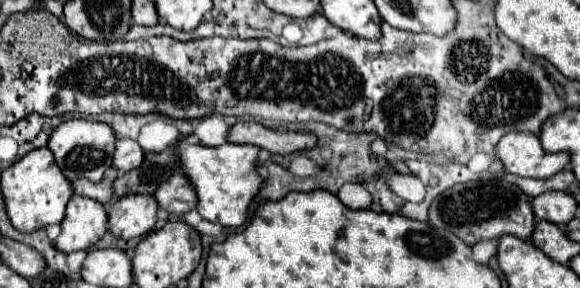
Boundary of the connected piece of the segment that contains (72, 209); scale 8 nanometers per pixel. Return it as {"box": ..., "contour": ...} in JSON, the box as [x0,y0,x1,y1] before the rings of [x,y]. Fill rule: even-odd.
{"box":[55,195,107,253],"contour":[[[73,195],[71,201],[67,203],[67,213],[61,223],[61,235],[55,239],[55,247],[63,253],[73,253],[73,251],[87,251],[91,249],[103,235],[107,233],[107,211],[101,203],[93,199],[85,199],[81,195]]]}

